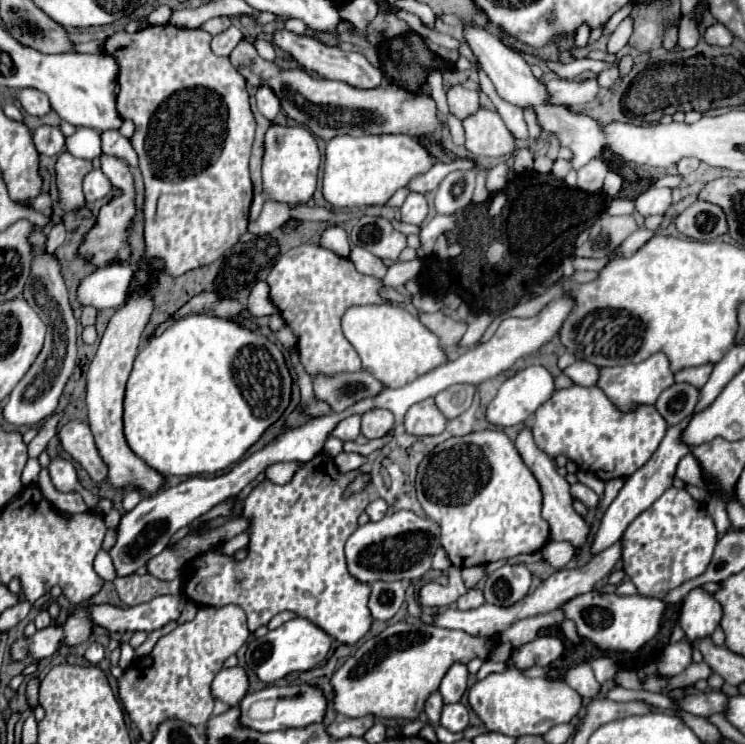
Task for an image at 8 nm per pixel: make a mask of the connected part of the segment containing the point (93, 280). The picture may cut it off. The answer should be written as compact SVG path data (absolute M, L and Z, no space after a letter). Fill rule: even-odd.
M133 263L97 269L79 283L77 301L83 307L89 305L95 309L107 309L107 307L117 309L125 303L131 277L133 277Z

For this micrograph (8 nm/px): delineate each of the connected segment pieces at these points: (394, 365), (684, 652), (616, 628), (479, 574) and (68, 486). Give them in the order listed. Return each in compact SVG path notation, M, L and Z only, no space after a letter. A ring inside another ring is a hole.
M353 305L345 311L341 327L347 341L359 353L363 367L371 371L385 387L403 387L445 363L445 353L439 345L439 339L425 329L415 315L399 305Z
M679 641L675 645L669 645L657 661L659 673L669 675L669 677L681 675L693 663L691 653L693 653L693 647L687 641Z
M691 579L685 585L669 591L665 597L641 597L641 595L631 595L623 597L617 593L597 593L589 591L583 595L577 595L565 603L561 603L561 611L565 619L575 621L577 633L597 645L603 645L603 649L609 651L637 651L643 647L647 641L651 641L657 631L659 631L659 621L663 615L663 609L667 603L679 603L693 587L699 587L699 579Z
M486 565L462 567L461 576L468 589L473 588L482 578L486 576L485 567Z
M55 457L49 465L49 473L51 473L51 481L53 481L57 491L61 491L61 493L77 491L89 508L94 508L98 504L99 497L93 495L91 491L87 491L77 481L77 471L67 457Z

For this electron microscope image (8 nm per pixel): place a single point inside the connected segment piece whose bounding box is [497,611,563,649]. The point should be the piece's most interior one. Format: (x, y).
(524, 631)

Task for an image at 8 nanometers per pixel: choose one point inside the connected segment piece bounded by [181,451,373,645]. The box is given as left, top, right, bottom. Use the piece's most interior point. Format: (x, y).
(295, 561)

